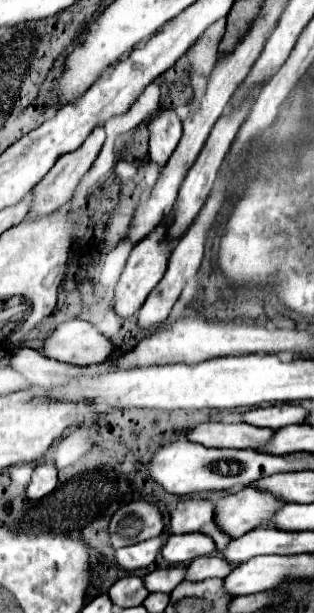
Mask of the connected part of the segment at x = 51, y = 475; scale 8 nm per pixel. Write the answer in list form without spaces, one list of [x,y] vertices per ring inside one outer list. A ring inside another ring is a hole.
[[[40,462],[32,472],[32,482],[26,490],[26,496],[30,500],[40,500],[46,494],[50,494],[58,484],[58,474],[54,462]]]

